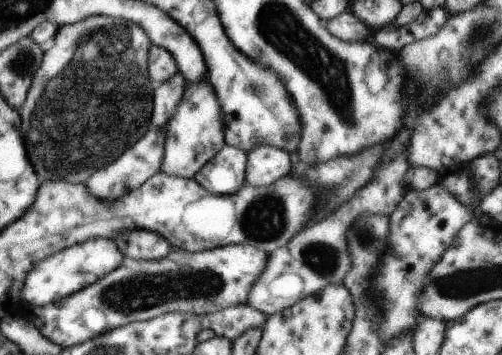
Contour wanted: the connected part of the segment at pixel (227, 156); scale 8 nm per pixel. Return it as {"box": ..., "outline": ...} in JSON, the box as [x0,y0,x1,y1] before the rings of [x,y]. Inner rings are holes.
{"box":[195,145,247,195],"outline":[[[225,145],[201,170],[195,180],[213,195],[230,195],[246,182],[247,152]]]}

